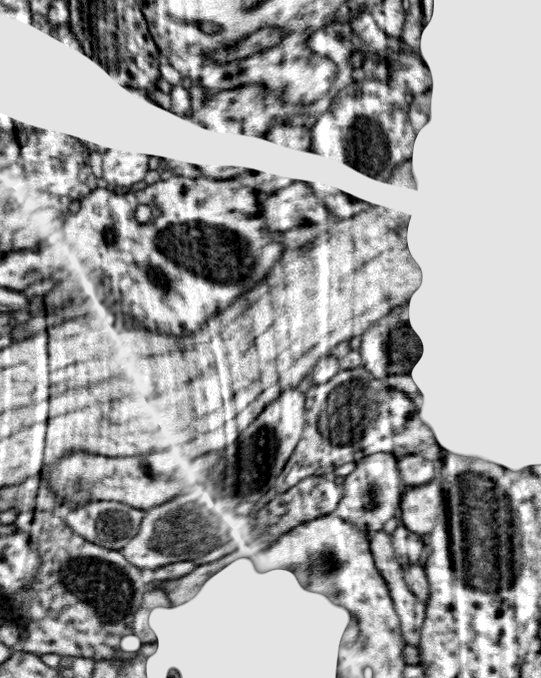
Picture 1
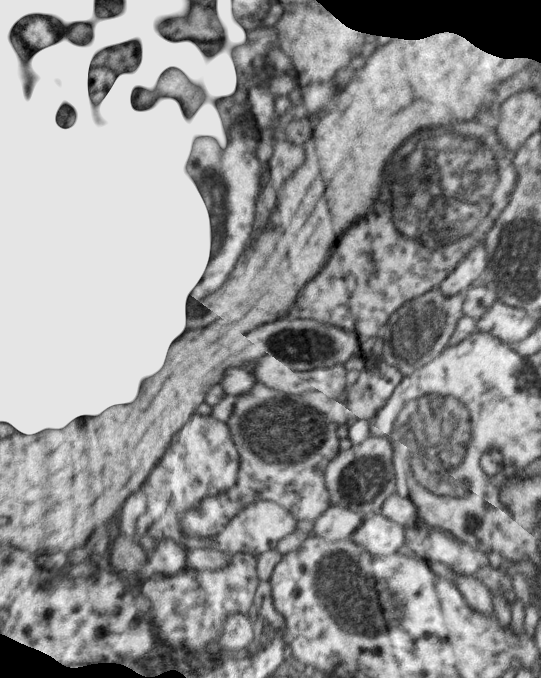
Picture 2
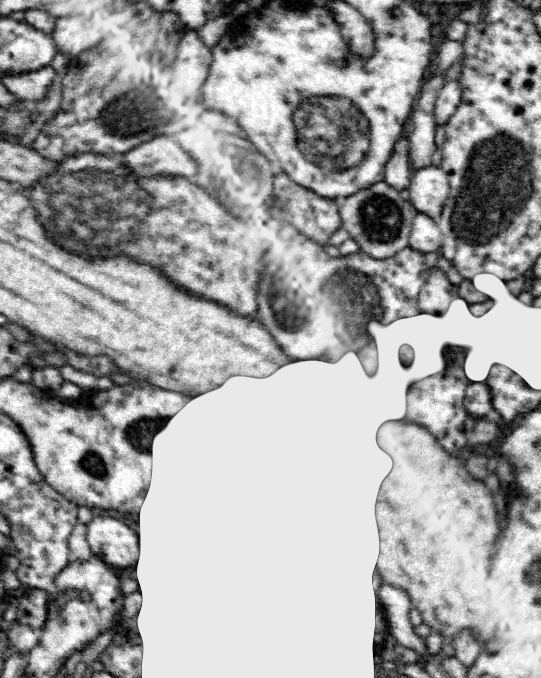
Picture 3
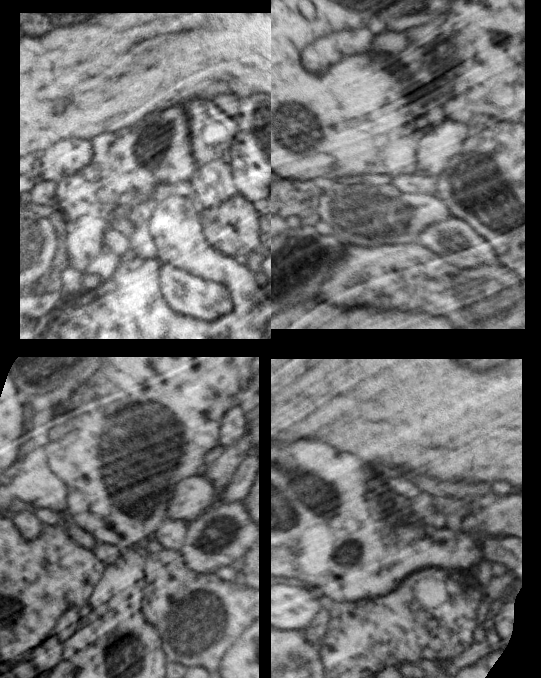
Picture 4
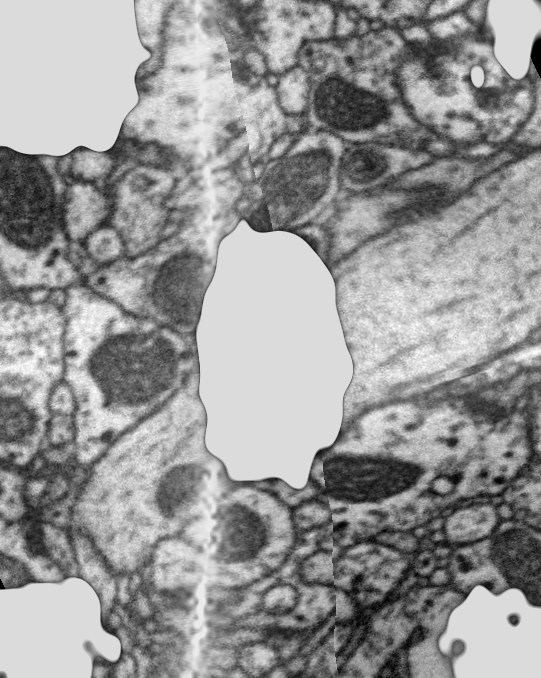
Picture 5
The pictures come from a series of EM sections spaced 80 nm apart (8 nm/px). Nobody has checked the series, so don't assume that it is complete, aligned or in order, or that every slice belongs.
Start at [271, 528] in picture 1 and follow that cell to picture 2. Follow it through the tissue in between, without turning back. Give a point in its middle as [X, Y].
[378, 382]

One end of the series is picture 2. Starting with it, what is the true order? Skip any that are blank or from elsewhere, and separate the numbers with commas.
2, 3, 4, 1, 5

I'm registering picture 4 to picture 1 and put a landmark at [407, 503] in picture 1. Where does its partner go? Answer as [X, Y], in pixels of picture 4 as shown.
[196, 511]

